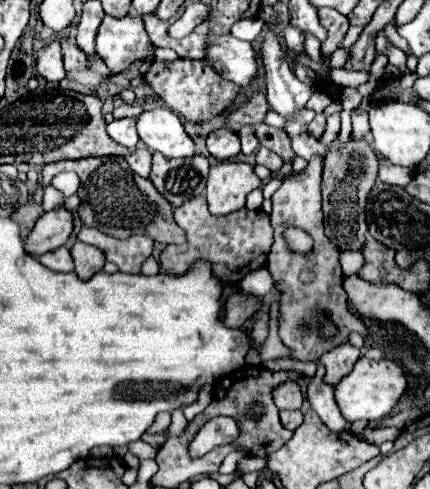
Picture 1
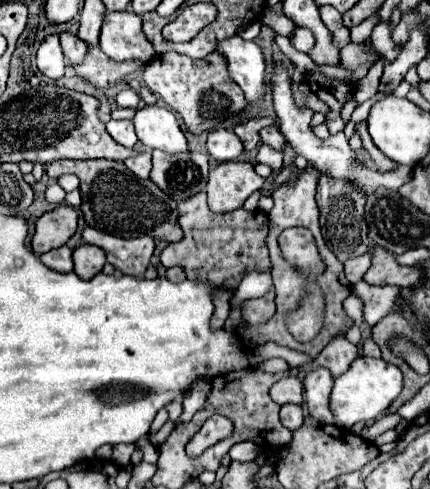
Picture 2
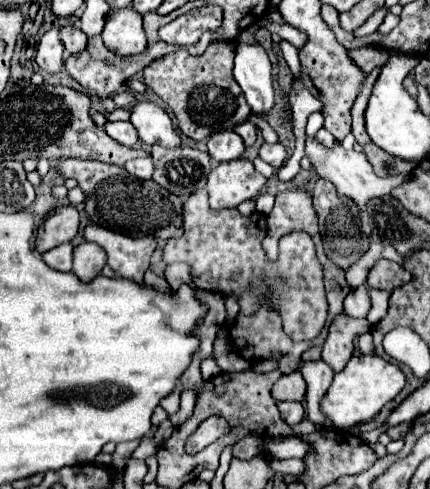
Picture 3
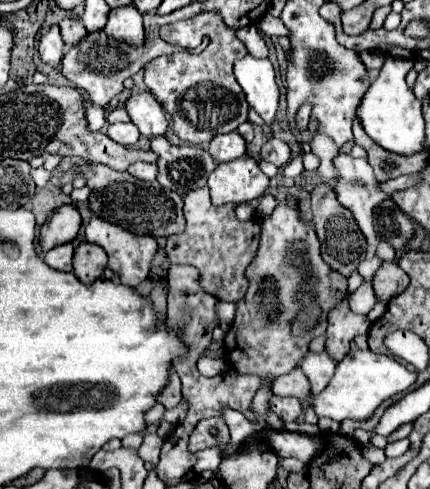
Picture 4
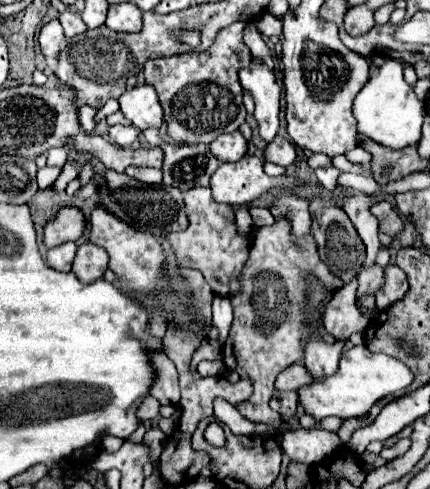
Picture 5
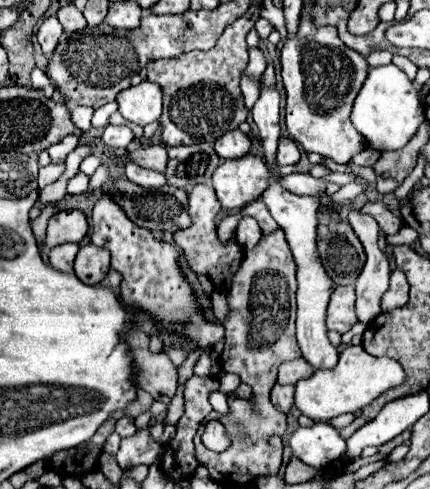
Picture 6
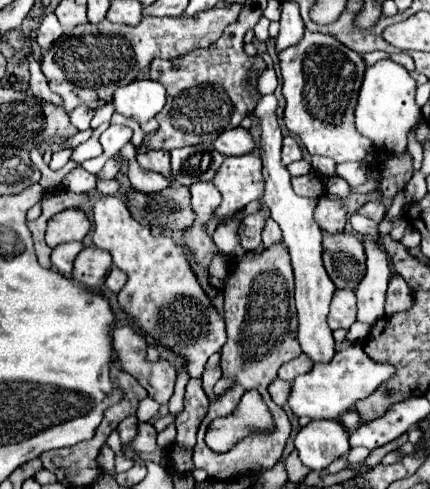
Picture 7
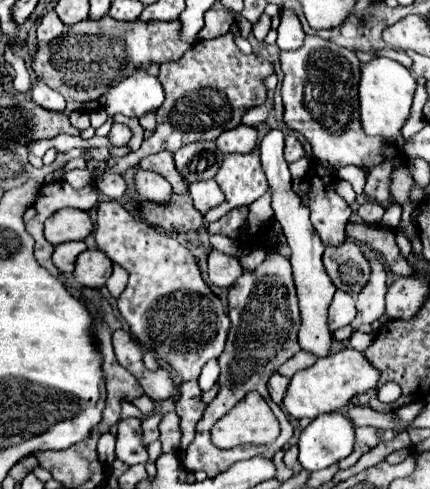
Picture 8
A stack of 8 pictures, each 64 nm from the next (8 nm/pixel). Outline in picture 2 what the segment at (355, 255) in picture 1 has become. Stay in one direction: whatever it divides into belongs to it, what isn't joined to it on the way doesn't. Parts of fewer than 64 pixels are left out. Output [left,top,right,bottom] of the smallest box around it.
[344,248,372,284]

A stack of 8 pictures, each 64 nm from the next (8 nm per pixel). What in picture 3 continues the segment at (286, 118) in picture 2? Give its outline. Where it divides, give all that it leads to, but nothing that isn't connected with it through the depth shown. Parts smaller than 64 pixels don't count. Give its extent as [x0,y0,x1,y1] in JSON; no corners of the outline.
[306,138,408,216]

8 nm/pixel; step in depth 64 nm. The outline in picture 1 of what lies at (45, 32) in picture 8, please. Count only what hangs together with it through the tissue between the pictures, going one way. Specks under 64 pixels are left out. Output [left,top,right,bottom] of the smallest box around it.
[38,40,66,82]

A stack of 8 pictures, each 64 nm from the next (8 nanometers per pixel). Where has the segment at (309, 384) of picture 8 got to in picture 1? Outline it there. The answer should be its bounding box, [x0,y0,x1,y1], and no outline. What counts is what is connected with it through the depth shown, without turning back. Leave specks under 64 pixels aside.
[334,358,408,422]

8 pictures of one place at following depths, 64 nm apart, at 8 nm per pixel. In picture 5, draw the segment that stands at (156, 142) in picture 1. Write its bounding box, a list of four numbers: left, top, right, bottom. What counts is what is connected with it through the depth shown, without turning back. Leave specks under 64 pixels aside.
[120,84,162,130]

